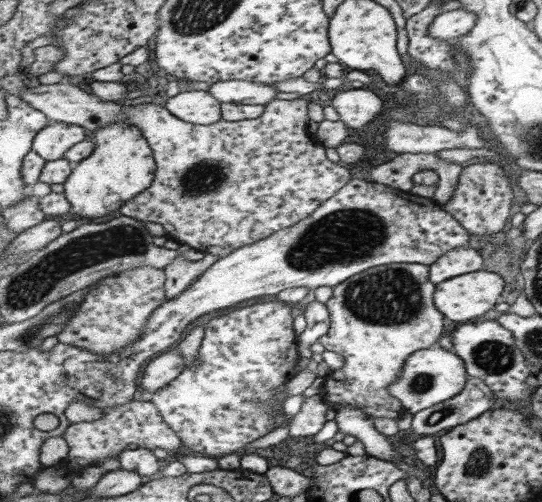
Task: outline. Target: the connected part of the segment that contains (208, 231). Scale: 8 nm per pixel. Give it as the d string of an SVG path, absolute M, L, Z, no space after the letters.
M66 80L57 84L23 87L20 97L35 110L45 113L52 122L81 125L92 132L119 121L139 127L143 137L147 138L154 149L158 172L154 184L146 192L139 193L134 200L127 201L120 213L138 220L159 223L164 227L167 237L206 254L215 254L219 259L306 220L355 177L351 176L349 169L339 167L337 162L327 159L327 149L317 136L307 133L311 119L305 99L277 99L266 106L266 112L258 119L194 124L175 117L165 106L151 103L122 105L121 102L105 101Z

